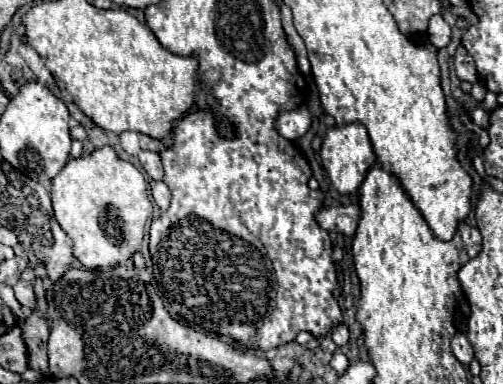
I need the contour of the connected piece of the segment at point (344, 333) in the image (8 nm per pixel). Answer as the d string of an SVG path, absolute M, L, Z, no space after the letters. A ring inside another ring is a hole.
M337 323L331 327L331 339L335 345L345 345L349 341L349 329L345 323Z

